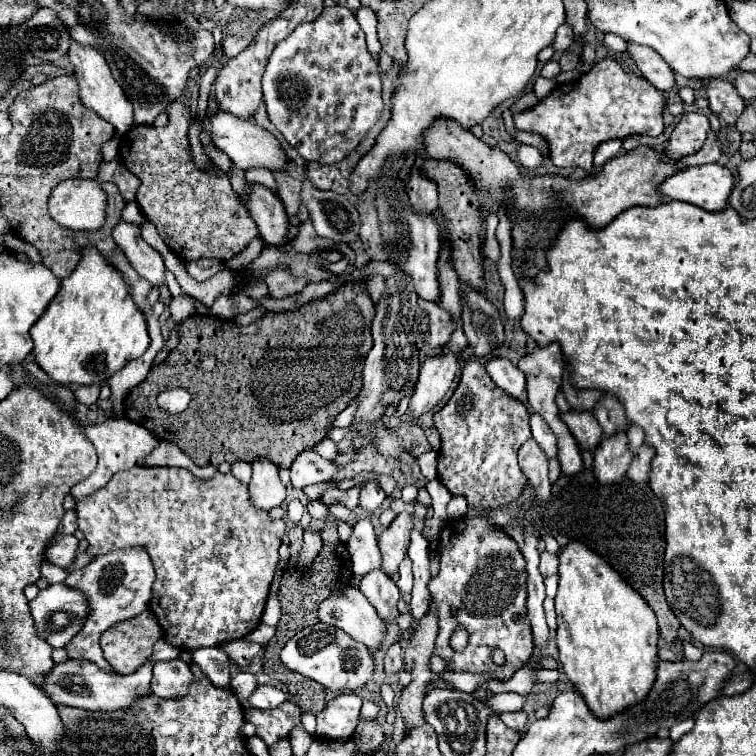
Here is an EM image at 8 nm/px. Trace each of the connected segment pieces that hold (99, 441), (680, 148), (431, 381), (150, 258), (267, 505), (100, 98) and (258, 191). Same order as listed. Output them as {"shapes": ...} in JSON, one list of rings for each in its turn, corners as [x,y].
{"shapes":[[[[111,418],[111,420],[105,420],[101,424],[93,424],[93,426],[81,426],[83,434],[87,436],[87,440],[91,440],[91,444],[95,446],[97,450],[97,456],[99,456],[99,464],[95,468],[95,472],[83,480],[81,484],[75,484],[71,488],[71,494],[81,500],[93,492],[97,492],[99,488],[103,488],[113,474],[121,472],[121,470],[129,470],[133,466],[139,466],[139,462],[157,446],[157,438],[147,430],[147,428],[141,428],[139,424],[127,420],[127,418]]],[[[683,114],[677,128],[671,134],[671,140],[665,148],[669,158],[683,158],[701,150],[709,130],[709,120],[705,114]]],[[[445,352],[433,358],[427,358],[421,366],[419,380],[415,384],[415,392],[411,396],[407,416],[423,416],[431,412],[447,394],[455,374],[457,374],[457,356],[453,352]]],[[[119,222],[113,230],[113,240],[123,250],[129,264],[135,268],[135,272],[141,278],[145,278],[151,286],[167,284],[165,262],[163,262],[161,254],[141,238],[139,226]]],[[[255,460],[253,466],[253,478],[249,482],[249,498],[251,504],[263,512],[269,512],[271,508],[283,506],[285,502],[285,486],[279,480],[279,468],[271,464],[269,460]]],[[[71,40],[71,48],[69,48],[69,62],[73,64],[73,72],[79,84],[79,100],[83,106],[87,106],[89,110],[97,112],[101,118],[105,118],[107,122],[111,122],[117,132],[127,132],[133,128],[133,108],[129,104],[129,100],[125,98],[125,92],[121,90],[121,86],[113,80],[109,64],[103,56],[103,52],[95,46],[83,46],[75,40]]],[[[255,184],[249,190],[249,202],[245,206],[249,208],[249,214],[255,220],[265,244],[285,246],[289,242],[289,218],[283,202],[275,194],[271,194],[265,186]]]]}

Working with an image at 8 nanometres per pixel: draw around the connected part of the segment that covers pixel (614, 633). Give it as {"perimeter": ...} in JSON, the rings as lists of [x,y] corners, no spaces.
{"perimeter":[[[569,544],[561,548],[559,562],[559,590],[555,596],[559,660],[565,676],[583,696],[593,716],[599,720],[609,720],[621,712],[627,712],[637,702],[643,702],[657,680],[657,620],[647,602],[643,602],[643,598],[587,546]]]}

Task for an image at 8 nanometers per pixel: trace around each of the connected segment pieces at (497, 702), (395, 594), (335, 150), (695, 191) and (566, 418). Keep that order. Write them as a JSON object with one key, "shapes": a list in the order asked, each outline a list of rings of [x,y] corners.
{"shapes":[[[[495,694],[489,698],[479,698],[483,704],[487,704],[491,710],[495,710],[497,714],[501,712],[515,712],[523,708],[525,696],[521,694]]],[[[371,570],[367,576],[363,576],[359,590],[367,596],[367,600],[377,610],[379,618],[385,620],[385,624],[397,622],[399,618],[397,602],[401,598],[401,592],[383,570]]],[[[345,6],[323,8],[317,20],[297,26],[291,36],[281,40],[263,74],[263,100],[269,120],[305,160],[331,166],[351,154],[383,112],[381,68],[367,50],[365,32],[355,20],[355,12]]],[[[721,164],[689,166],[667,178],[659,188],[665,198],[695,204],[703,210],[725,210],[735,188],[735,176]]],[[[571,410],[567,414],[561,414],[561,418],[579,442],[581,452],[593,452],[599,446],[599,440],[603,440],[603,430],[591,412]]]]}

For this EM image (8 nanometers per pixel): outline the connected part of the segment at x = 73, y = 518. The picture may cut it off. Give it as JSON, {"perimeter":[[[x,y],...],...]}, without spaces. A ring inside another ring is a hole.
{"perimeter":[[[75,509],[66,511],[61,526],[59,526],[58,534],[73,535],[77,530],[77,514]],[[74,513],[74,515],[73,515]]]}

